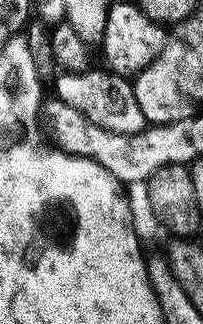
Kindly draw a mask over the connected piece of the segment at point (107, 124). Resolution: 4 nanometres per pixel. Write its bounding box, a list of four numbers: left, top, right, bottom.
[55,68,147,134]

